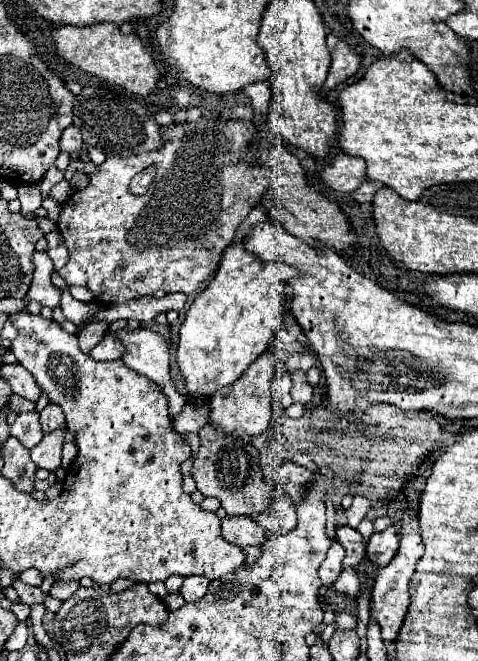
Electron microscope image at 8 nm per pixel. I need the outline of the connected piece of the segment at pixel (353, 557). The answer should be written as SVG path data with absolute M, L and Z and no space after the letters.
M341 525L337 527L337 537L335 537L347 551L343 567L357 567L359 563L365 561L365 547L367 543L363 541L363 535L355 529L351 529L349 525Z

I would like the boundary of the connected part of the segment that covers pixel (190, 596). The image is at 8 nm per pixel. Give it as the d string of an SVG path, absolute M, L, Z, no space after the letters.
M189 575L189 577L185 577L179 593L183 595L185 601L199 601L199 599L205 595L207 585L209 585L209 579L207 579L207 577Z

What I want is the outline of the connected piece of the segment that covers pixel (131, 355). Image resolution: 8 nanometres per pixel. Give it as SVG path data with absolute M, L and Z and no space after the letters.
M139 327L135 331L131 329L119 329L115 331L115 337L121 339L125 353L123 363L137 371L139 375L149 377L157 385L163 387L163 393L169 399L169 413L171 417L181 415L185 407L185 397L175 391L171 377L169 377L169 345L167 341L153 329Z

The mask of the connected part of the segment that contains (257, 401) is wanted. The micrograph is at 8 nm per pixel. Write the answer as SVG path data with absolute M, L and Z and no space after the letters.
M267 349L255 363L249 365L249 369L229 387L219 389L211 399L209 399L209 409L211 409L211 423L223 433L231 435L237 439L261 435L267 431L269 421L271 421L271 381L275 375L275 357L271 349Z

